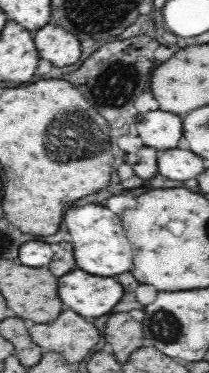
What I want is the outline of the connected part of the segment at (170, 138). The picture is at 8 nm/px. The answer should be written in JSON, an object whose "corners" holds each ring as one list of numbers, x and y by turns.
{"corners":[[158,109,139,114,135,126,146,147,165,151,178,146,182,124,178,116]]}

